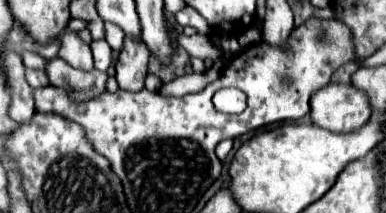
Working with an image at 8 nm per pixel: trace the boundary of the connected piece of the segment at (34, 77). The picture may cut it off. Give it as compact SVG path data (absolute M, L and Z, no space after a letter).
M26 68L26 80L32 88L40 88L40 86L48 86L48 78L44 74L44 70L32 70Z

